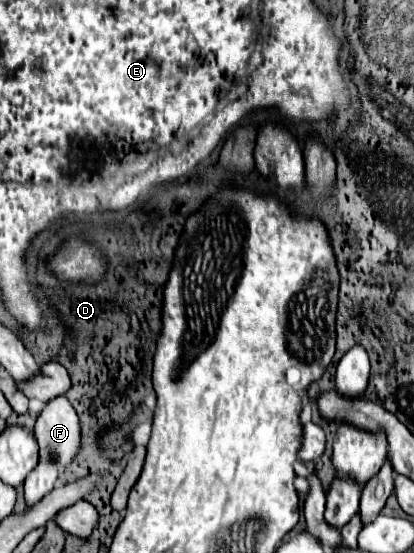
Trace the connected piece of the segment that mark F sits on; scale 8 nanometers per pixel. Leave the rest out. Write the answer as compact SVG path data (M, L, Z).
M64 395L46 403L36 419L34 433L40 445L40 459L50 457L64 471L80 447L80 421Z

